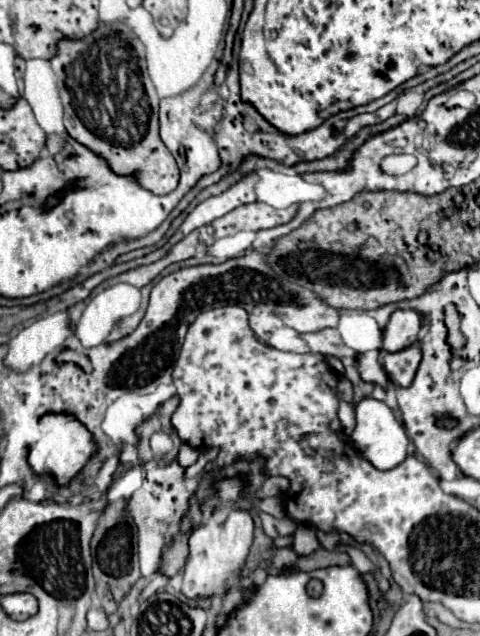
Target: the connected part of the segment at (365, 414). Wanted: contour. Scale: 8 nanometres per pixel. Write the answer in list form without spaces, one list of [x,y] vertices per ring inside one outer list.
[[[366,397],[354,409],[356,409],[356,429],[350,435],[350,439],[354,441],[356,451],[364,459],[368,459],[376,469],[394,469],[396,465],[400,465],[408,457],[410,439],[406,435],[406,429],[396,421],[390,407],[384,401]]]

